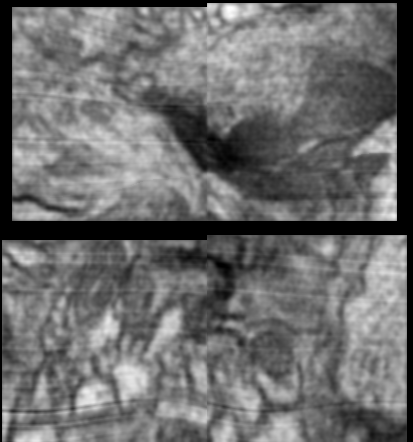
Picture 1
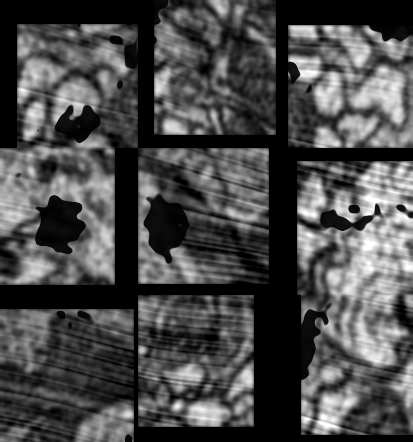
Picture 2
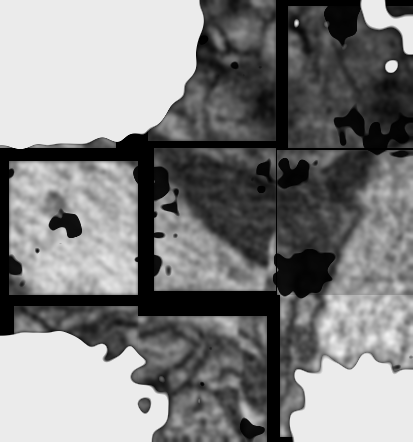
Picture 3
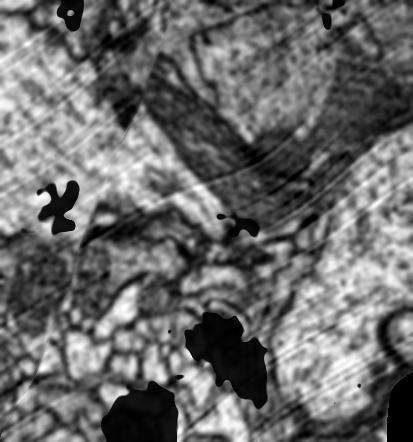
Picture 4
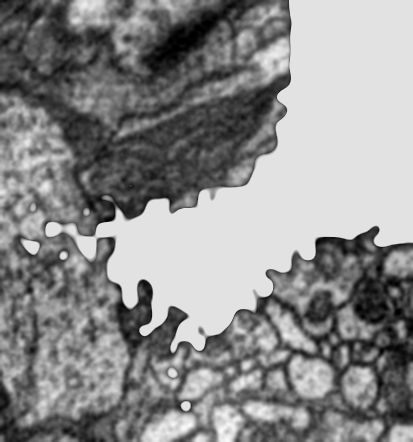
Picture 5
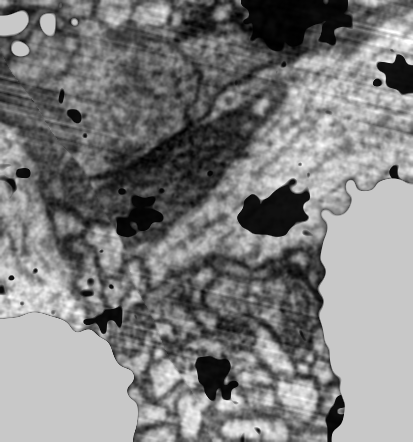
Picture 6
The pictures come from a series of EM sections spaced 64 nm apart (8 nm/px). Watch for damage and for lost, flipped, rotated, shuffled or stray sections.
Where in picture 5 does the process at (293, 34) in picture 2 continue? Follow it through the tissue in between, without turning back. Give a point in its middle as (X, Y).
(250, 384)

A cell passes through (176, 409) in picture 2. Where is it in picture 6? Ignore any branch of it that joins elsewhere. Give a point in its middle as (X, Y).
(322, 373)

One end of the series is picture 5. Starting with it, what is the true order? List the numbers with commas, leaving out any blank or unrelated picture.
5, 3, 6, 4, 1, 2

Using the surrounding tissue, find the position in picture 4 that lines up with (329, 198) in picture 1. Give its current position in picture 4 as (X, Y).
(296, 217)

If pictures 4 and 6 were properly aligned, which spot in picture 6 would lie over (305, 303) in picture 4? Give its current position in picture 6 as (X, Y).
(63, 286)

